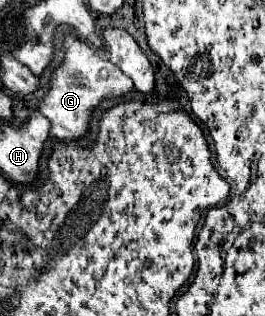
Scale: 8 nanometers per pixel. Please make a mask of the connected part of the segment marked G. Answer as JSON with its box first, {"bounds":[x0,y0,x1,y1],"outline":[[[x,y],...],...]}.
{"bounds":[39,35,133,141],"outline":[[[67,35],[65,39],[65,63],[51,77],[51,89],[41,101],[39,111],[51,121],[51,137],[59,141],[77,141],[89,133],[89,123],[93,119],[93,111],[105,99],[125,97],[133,91],[133,81],[117,71],[117,67],[101,59],[87,43]]]}

